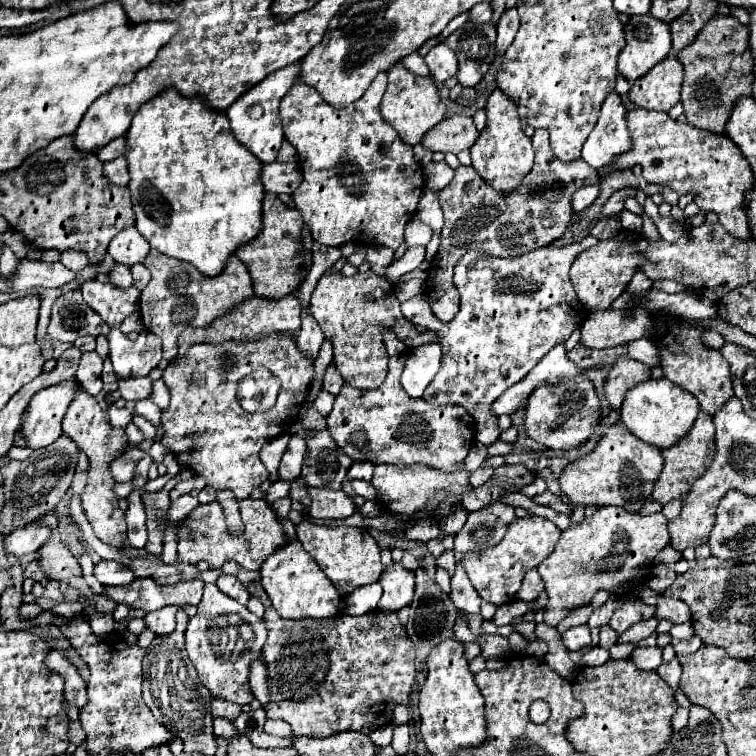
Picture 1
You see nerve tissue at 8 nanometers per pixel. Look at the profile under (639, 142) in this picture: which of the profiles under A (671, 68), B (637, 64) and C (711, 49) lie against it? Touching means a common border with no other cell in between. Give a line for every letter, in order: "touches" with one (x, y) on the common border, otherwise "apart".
A: touches (651, 109)
B: apart
C: touches (704, 129)

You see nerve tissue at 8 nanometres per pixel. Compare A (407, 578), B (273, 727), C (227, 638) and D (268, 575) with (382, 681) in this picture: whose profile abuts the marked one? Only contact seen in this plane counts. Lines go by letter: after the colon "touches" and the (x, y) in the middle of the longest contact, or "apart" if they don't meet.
A: touches (386, 611)
B: touches (286, 723)
C: touches (265, 639)
D: touches (309, 618)

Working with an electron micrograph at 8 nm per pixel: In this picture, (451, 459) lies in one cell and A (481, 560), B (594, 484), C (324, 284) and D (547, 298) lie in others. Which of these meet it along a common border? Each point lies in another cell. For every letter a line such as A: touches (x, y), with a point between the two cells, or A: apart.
A: apart
B: apart
C: touches (388, 359)
D: touches (456, 405)

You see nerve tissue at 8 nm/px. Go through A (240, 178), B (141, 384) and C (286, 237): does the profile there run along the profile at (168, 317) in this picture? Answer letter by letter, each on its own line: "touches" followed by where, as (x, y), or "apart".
A: touches (192, 264)
B: apart
C: touches (248, 272)

